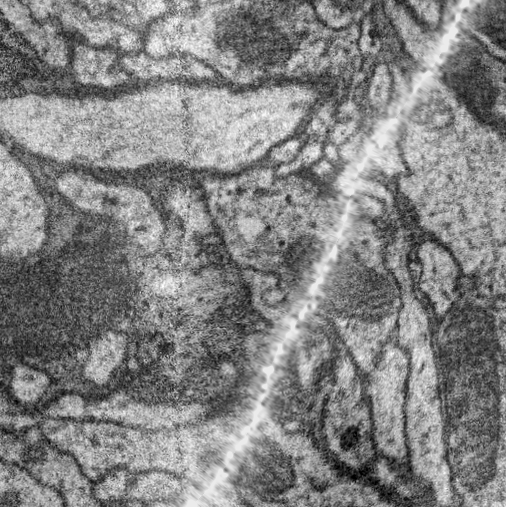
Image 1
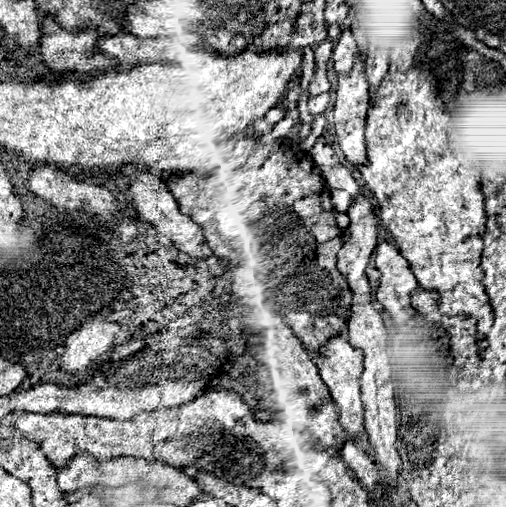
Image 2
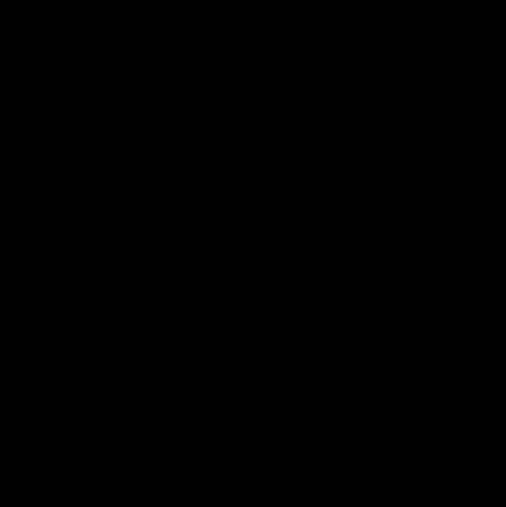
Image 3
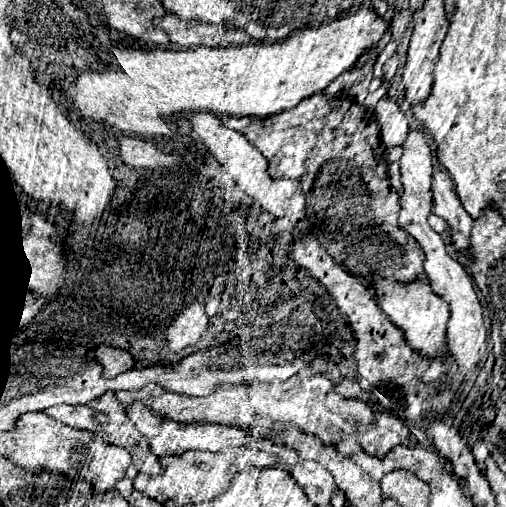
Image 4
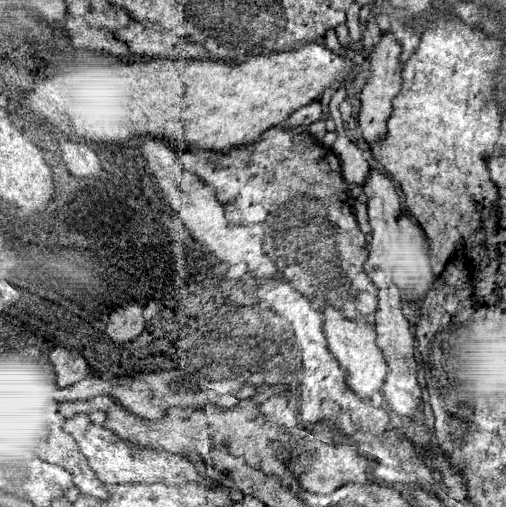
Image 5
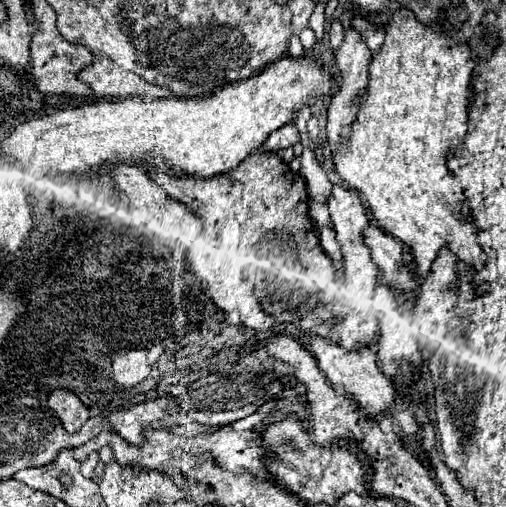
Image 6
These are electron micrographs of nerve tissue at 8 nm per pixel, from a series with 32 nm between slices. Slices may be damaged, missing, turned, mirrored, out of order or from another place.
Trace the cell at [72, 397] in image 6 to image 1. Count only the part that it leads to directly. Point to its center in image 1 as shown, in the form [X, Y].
[27, 385]

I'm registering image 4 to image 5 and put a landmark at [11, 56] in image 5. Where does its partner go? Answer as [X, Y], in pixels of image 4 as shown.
[62, 45]

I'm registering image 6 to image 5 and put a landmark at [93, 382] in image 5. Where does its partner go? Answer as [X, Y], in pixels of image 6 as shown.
[94, 423]

